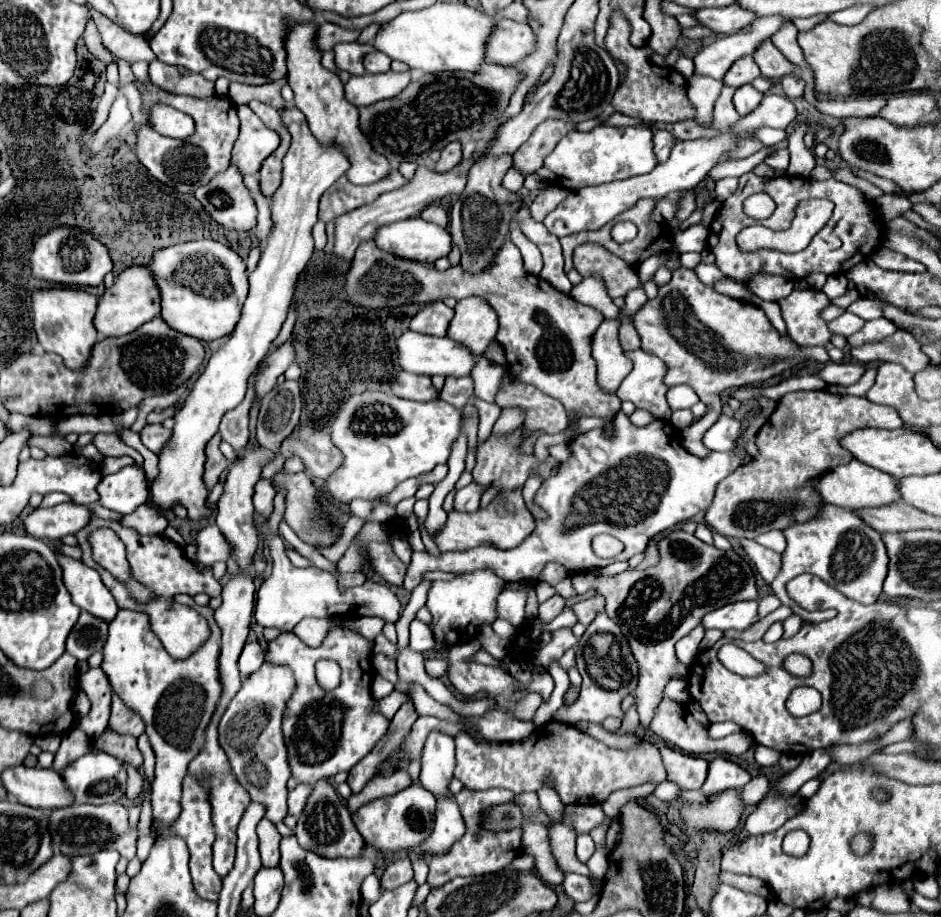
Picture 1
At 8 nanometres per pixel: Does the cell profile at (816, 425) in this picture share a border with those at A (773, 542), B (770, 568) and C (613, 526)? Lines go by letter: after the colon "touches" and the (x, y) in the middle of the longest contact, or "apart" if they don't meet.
A: touches (767, 532)
B: touches (748, 539)
C: touches (719, 482)

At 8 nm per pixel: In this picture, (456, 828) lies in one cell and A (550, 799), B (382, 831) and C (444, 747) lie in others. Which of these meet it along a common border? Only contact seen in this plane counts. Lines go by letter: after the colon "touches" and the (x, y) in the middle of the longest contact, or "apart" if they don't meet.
A: apart
B: touches (432, 830)
C: touches (445, 799)

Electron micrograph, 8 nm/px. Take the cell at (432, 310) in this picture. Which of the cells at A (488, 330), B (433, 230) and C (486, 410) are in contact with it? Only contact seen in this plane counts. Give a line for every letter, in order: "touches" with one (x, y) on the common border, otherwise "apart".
A: touches (451, 321)
B: apart
C: apart

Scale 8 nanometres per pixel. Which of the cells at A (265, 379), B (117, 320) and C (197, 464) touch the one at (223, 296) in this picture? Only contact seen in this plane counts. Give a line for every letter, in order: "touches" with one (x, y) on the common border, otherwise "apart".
A: apart
B: touches (158, 288)
C: touches (243, 304)

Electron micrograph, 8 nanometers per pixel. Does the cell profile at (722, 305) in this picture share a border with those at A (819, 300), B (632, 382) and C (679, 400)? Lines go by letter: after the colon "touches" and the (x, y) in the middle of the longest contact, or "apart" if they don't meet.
A: touches (795, 341)
B: touches (661, 360)
C: touches (689, 386)

